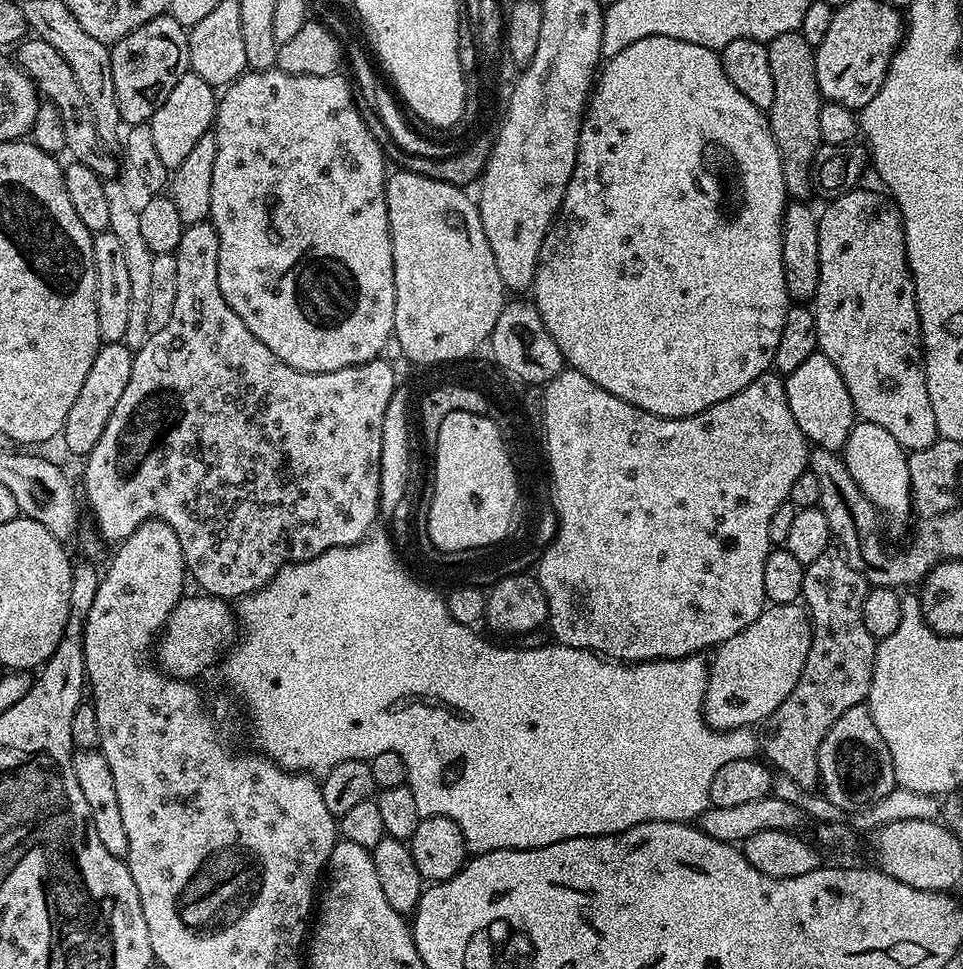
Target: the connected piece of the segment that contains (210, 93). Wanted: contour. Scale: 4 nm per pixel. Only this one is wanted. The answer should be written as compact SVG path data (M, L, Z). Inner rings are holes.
M189 70L182 78L178 78L178 86L170 90L170 98L166 98L162 106L158 106L150 121L154 130L154 146L158 149L158 155L162 157L162 166L169 170L182 166L182 162L190 154L190 149L198 143L198 138L213 131L217 103L217 89L202 82L202 78L198 78L196 72Z

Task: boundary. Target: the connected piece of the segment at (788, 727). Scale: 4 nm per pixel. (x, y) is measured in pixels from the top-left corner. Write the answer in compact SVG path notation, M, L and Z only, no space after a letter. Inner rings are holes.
M824 552L805 567L802 603L812 620L810 654L806 654L806 666L802 666L798 686L763 721L764 736L762 732L758 740L763 759L777 773L785 772L800 788L817 787L818 746L822 746L826 730L850 706L867 701L876 657L878 641L862 622L862 602L870 585L861 572L848 565L843 555L835 556L834 552Z

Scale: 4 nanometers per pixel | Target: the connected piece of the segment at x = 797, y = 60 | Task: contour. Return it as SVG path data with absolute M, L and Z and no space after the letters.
M799 30L778 34L778 38L767 41L767 45L770 75L774 78L774 102L766 110L768 125L778 146L785 193L793 201L804 202L813 195L812 163L822 146L818 130L822 97L816 77L816 53Z

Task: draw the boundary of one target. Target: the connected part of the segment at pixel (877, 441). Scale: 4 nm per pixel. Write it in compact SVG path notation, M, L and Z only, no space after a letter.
M860 420L853 424L842 449L842 459L850 478L870 498L881 517L892 520L909 519L912 510L912 487L908 469L908 452L896 439L894 434L874 426L874 422Z

